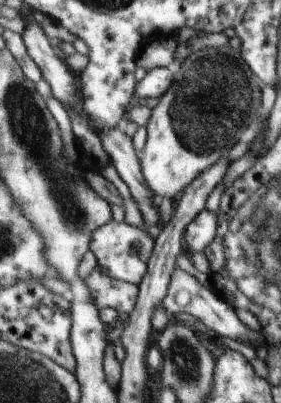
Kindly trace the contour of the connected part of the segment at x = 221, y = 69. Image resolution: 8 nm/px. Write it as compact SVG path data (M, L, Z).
M209 46L193 51L175 71L171 87L152 109L147 140L141 153L142 170L157 198L175 199L184 193L208 167L227 156L241 141L243 133L255 122L261 111L261 79L243 59L242 50L230 46Z

